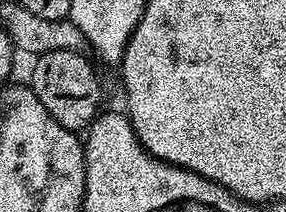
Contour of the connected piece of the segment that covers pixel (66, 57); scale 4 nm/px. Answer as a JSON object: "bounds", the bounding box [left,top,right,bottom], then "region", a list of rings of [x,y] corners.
{"bounds":[28,51,102,133],"region":[[[77,51],[44,53],[33,60],[34,72],[28,79],[36,97],[40,97],[40,105],[44,105],[44,109],[48,109],[48,113],[52,113],[52,117],[60,121],[60,125],[75,133],[89,128],[94,122],[100,111],[98,102],[102,99],[102,91],[98,88],[98,75],[84,56],[85,54]]]}

